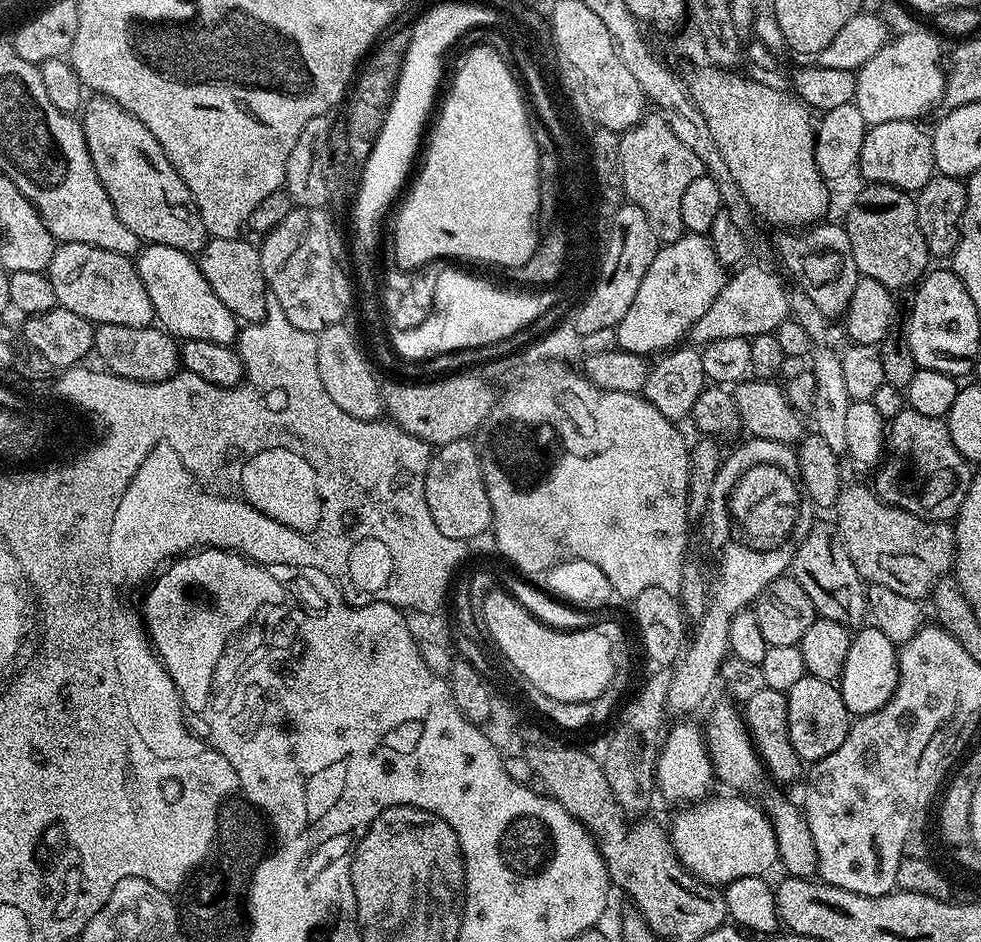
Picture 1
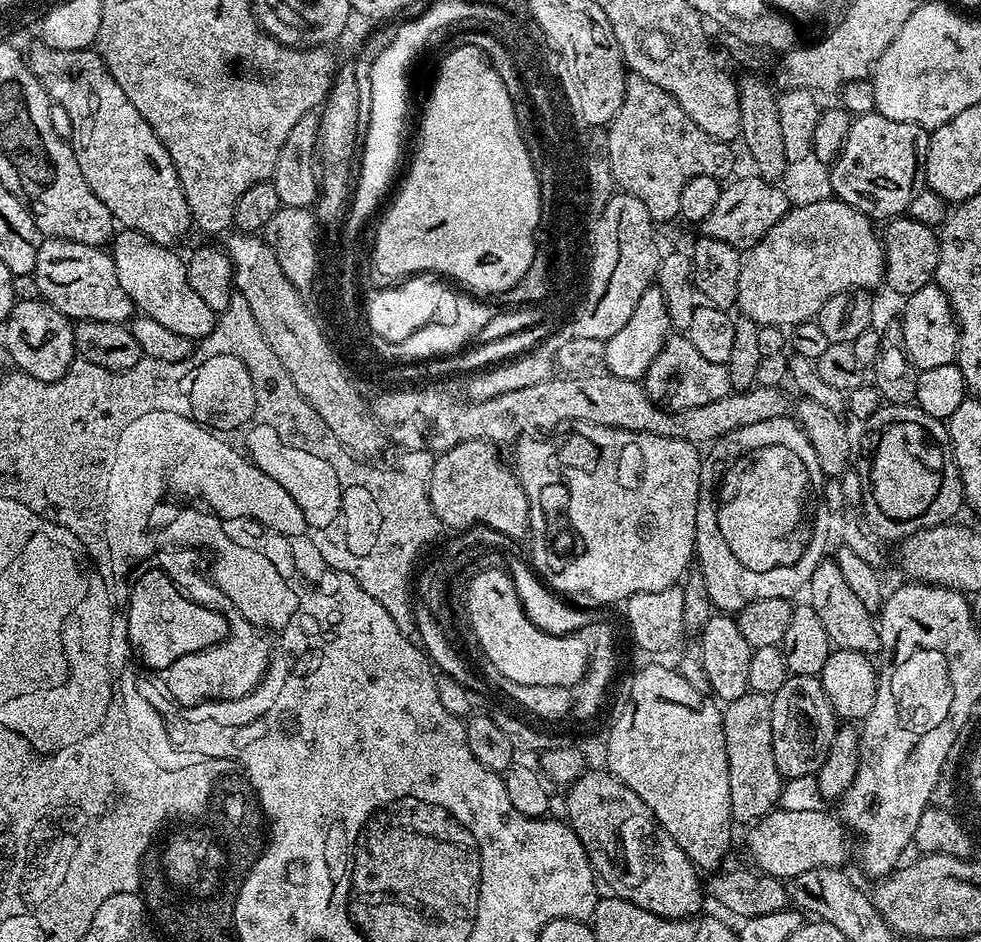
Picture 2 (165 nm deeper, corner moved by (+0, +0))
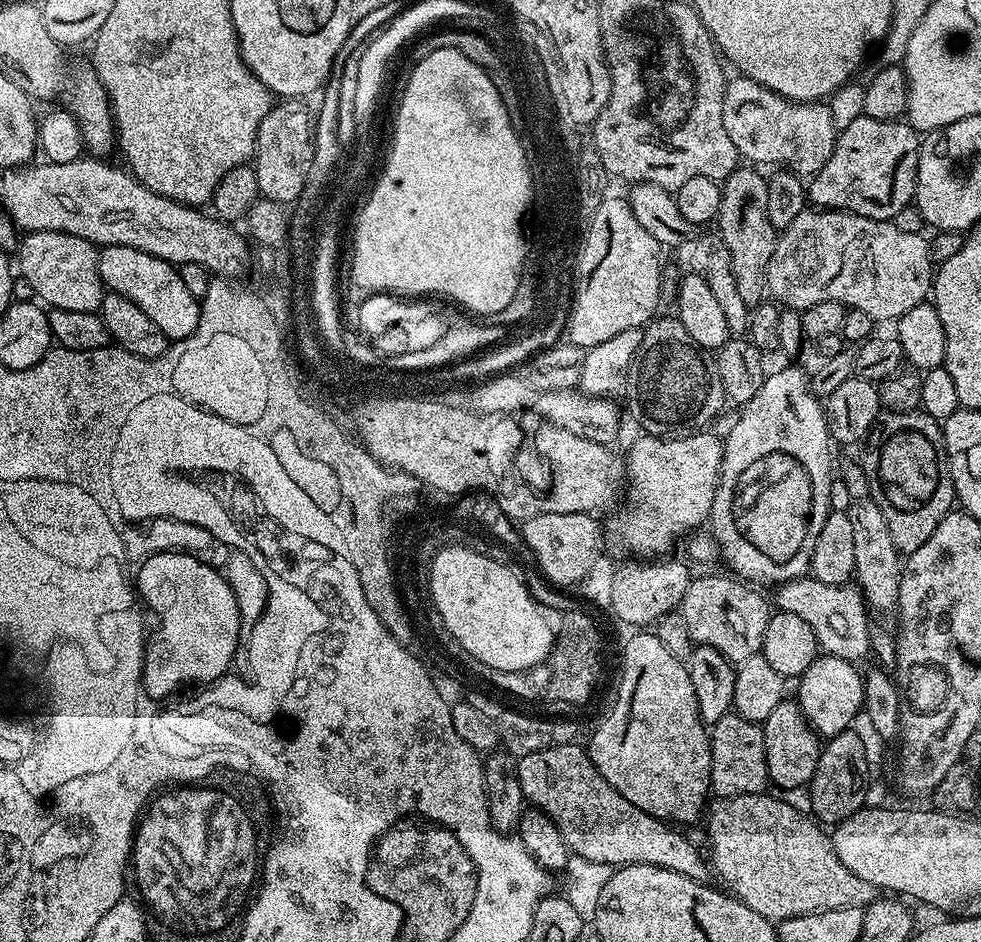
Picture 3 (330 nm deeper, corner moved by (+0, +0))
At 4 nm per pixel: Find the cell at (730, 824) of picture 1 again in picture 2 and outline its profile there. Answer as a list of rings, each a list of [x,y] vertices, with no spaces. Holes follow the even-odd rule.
[[[783,808],[769,812],[747,829],[751,863],[763,875],[791,878],[806,874],[806,870],[847,865],[850,832],[833,813],[831,816],[816,808]]]

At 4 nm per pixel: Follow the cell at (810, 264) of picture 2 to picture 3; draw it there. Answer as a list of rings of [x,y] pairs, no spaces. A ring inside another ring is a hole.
[[[805,210],[777,235],[768,268],[767,295],[788,310],[803,310],[818,306],[818,302],[838,302],[845,309],[866,310],[873,322],[895,322],[906,310],[925,303],[932,291],[932,250],[922,237],[920,232],[898,230],[892,220],[875,220],[853,212]]]

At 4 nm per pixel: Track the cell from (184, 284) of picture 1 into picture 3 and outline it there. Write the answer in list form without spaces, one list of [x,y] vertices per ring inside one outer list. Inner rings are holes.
[[[130,246],[101,247],[99,253],[100,277],[108,292],[122,294],[122,298],[130,298],[134,306],[142,306],[143,312],[162,329],[169,341],[185,340],[196,332],[200,300],[186,290],[186,282],[182,282],[177,265],[167,264],[162,258],[154,258],[154,254]]]

